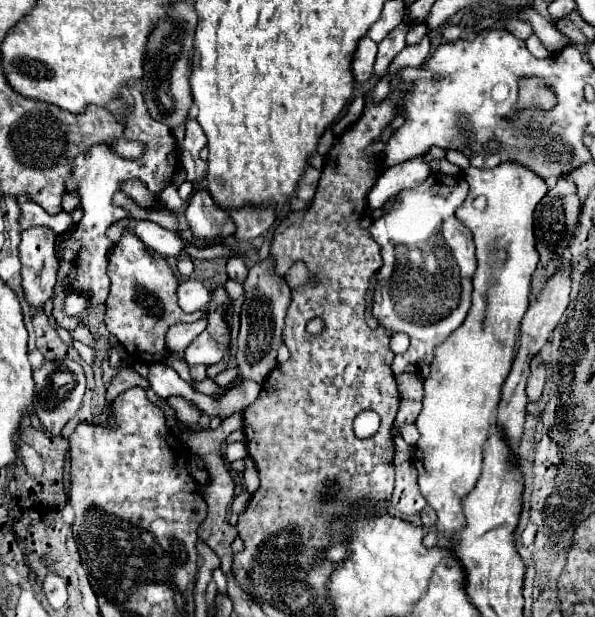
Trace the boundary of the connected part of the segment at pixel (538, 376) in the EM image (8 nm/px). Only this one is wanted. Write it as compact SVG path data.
M539 357L533 359L531 363L531 375L529 375L529 381L527 381L527 397L529 401L537 401L543 393L543 387L545 387L545 379L547 379L547 371L545 371L545 365Z

